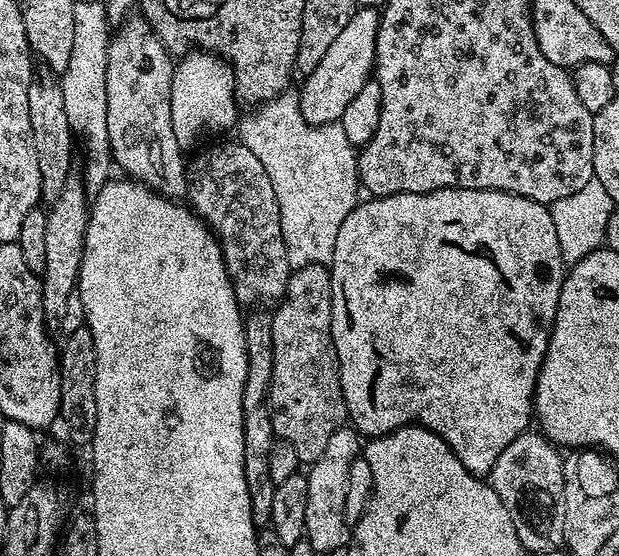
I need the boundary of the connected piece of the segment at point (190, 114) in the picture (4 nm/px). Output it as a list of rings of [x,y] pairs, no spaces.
[[[192,50],[177,61],[172,78],[172,130],[183,150],[221,137],[228,129],[231,131],[240,116],[236,104],[234,70],[225,59],[207,51]]]

